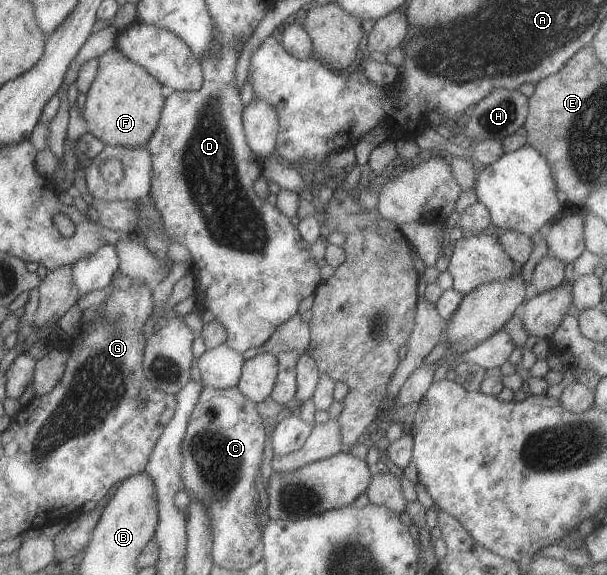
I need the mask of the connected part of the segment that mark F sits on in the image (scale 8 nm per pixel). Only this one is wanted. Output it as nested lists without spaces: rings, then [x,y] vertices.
[[[112,47],[99,56],[97,75],[87,92],[83,117],[87,130],[105,145],[146,147],[159,125],[165,100],[160,82]]]

